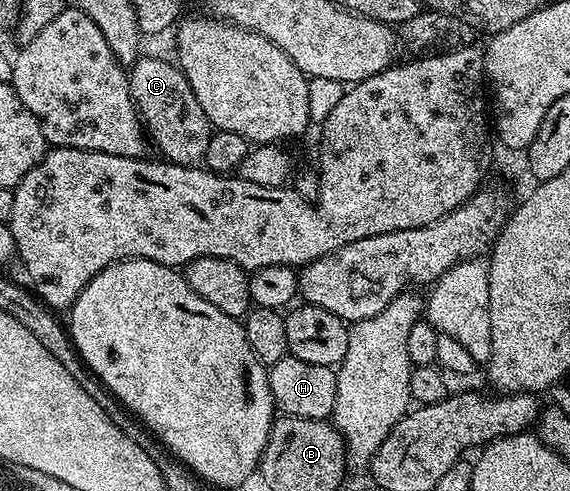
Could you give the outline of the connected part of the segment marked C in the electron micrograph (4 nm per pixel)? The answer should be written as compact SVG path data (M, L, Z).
M141 56L127 71L127 75L136 113L151 145L160 149L159 157L178 166L199 163L206 152L206 144L210 144L214 127L206 112L202 112L202 104L198 104L198 96L194 96L194 88L190 88L179 65L164 58Z

